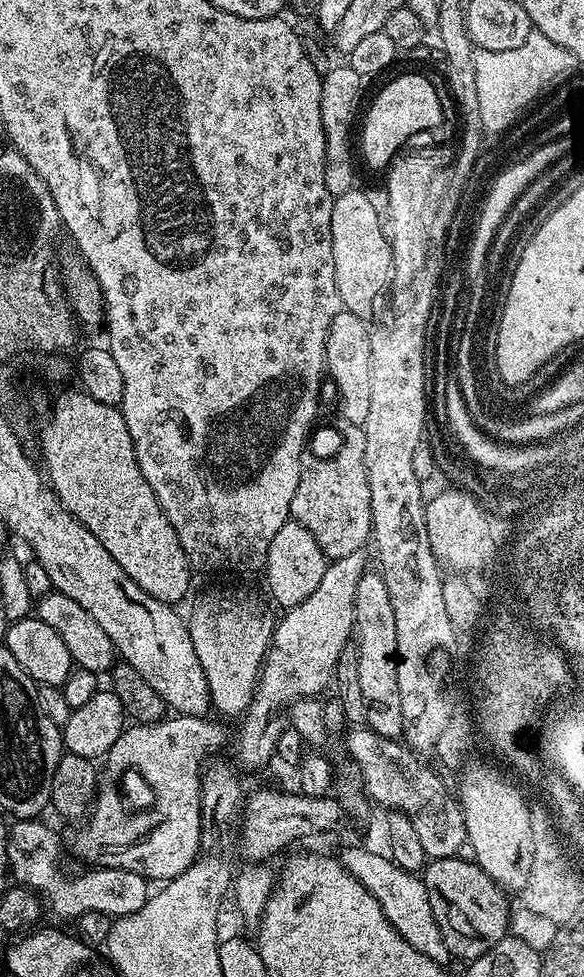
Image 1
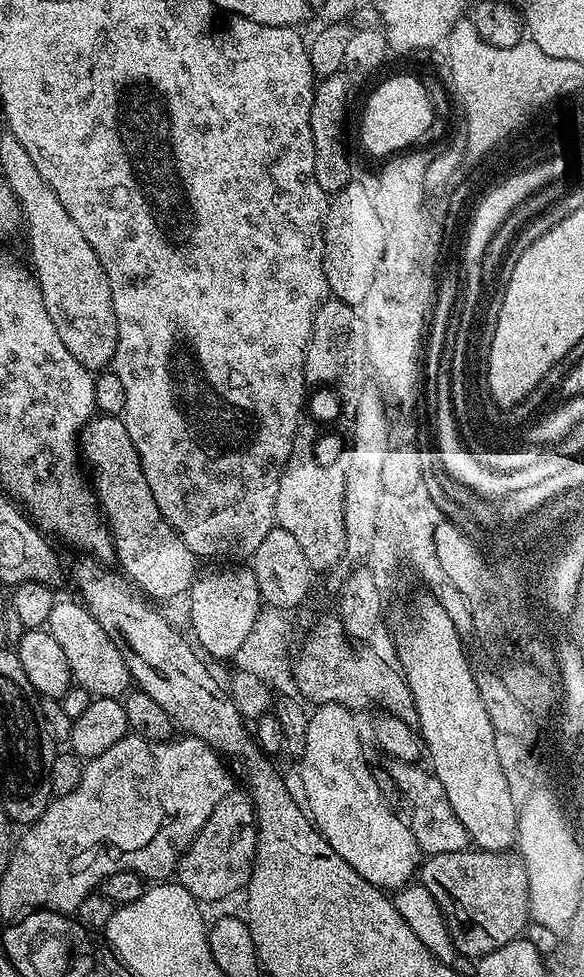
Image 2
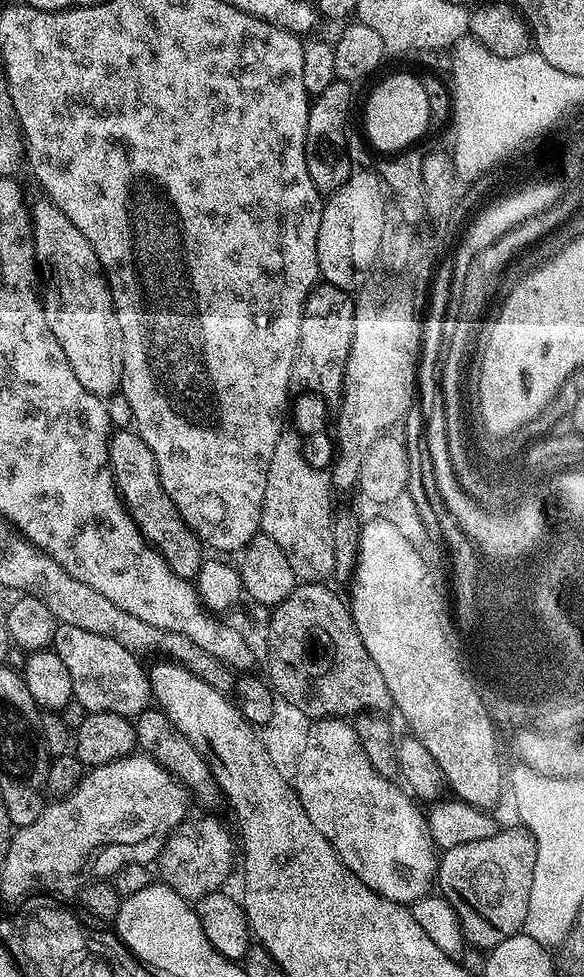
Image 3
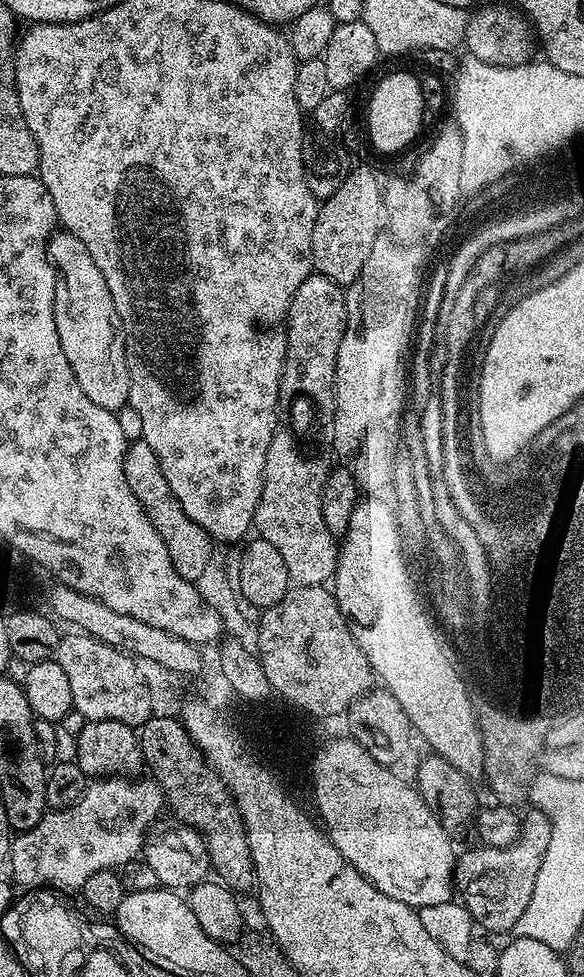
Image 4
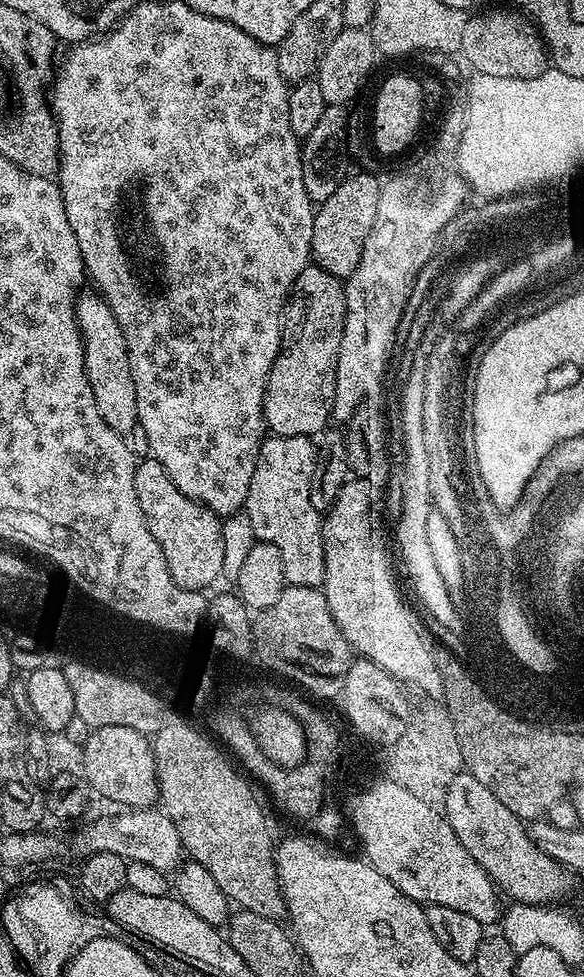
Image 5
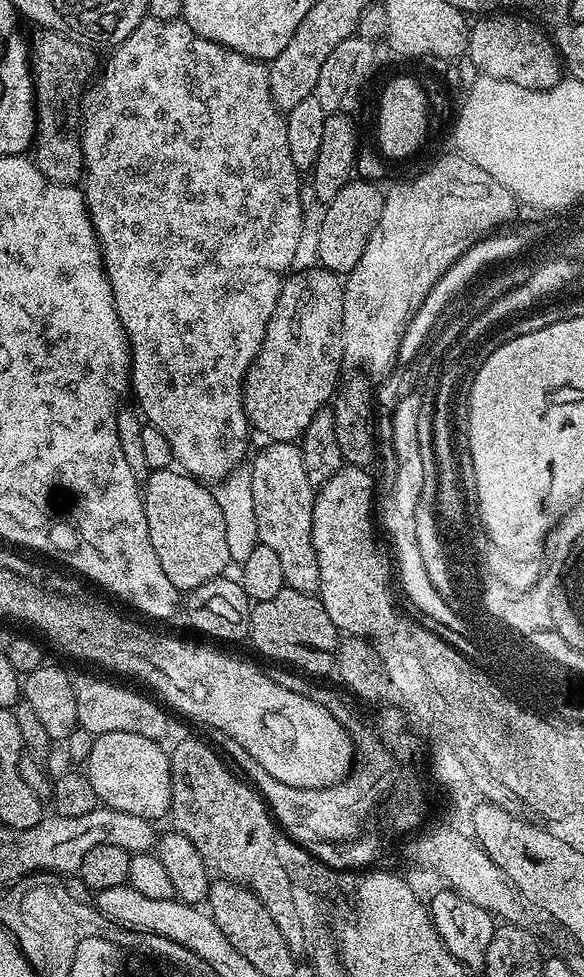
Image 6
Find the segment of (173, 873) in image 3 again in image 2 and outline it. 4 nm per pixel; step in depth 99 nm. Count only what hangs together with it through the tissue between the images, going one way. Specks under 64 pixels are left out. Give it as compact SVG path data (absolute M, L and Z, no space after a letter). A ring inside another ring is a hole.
M233 790L214 806L214 814L206 818L206 826L202 826L194 842L184 851L174 876L196 900L224 900L231 892L239 888L241 891L247 885L255 857L256 809L247 791Z

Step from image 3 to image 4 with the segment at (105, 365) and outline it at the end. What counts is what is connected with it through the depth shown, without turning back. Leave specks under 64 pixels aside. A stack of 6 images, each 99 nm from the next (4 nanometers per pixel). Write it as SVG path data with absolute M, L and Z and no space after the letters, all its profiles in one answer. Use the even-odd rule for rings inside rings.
M63 230L53 232L48 240L48 258L56 270L54 326L58 326L58 342L62 342L66 362L70 362L70 370L74 370L74 378L78 378L78 386L82 386L86 398L90 398L94 406L102 406L102 410L117 413L128 402L130 370L126 366L124 327L118 318L114 298L110 298L110 286L106 286L102 270L98 270L94 258L90 258L90 250L86 250L86 246L82 246L82 242L74 234Z

